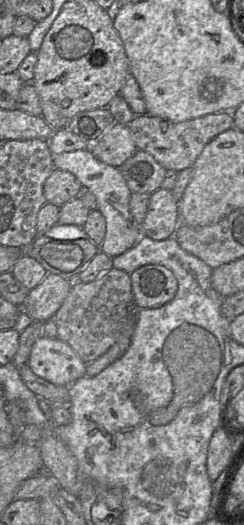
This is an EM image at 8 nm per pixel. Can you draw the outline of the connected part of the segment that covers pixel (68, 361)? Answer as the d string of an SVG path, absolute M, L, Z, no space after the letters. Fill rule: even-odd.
M39 337L27 361L39 377L59 386L70 386L86 375L86 363L59 338Z

